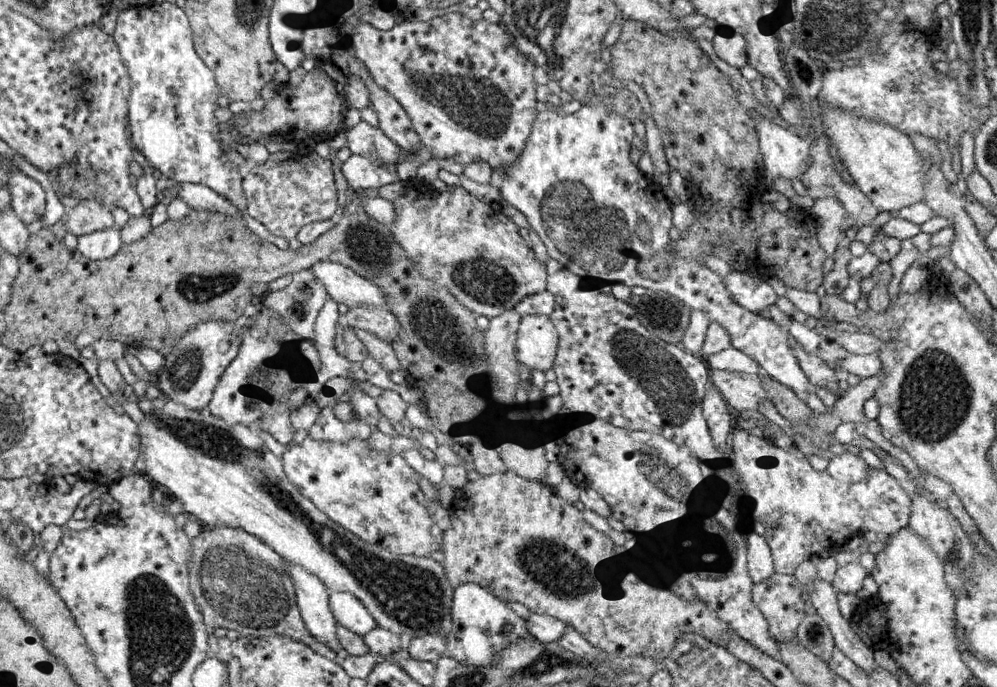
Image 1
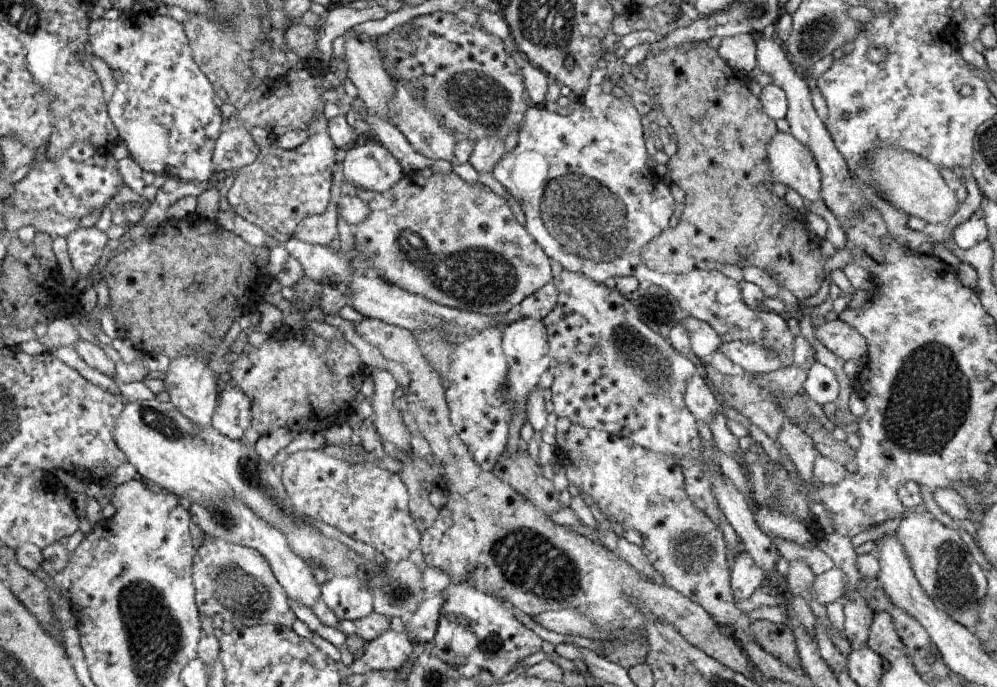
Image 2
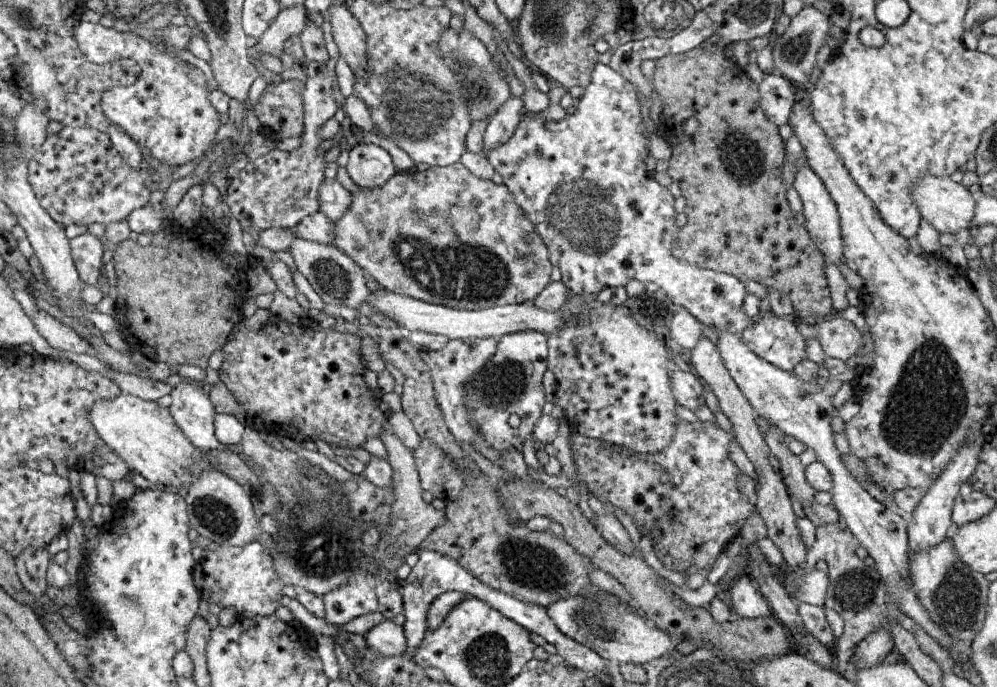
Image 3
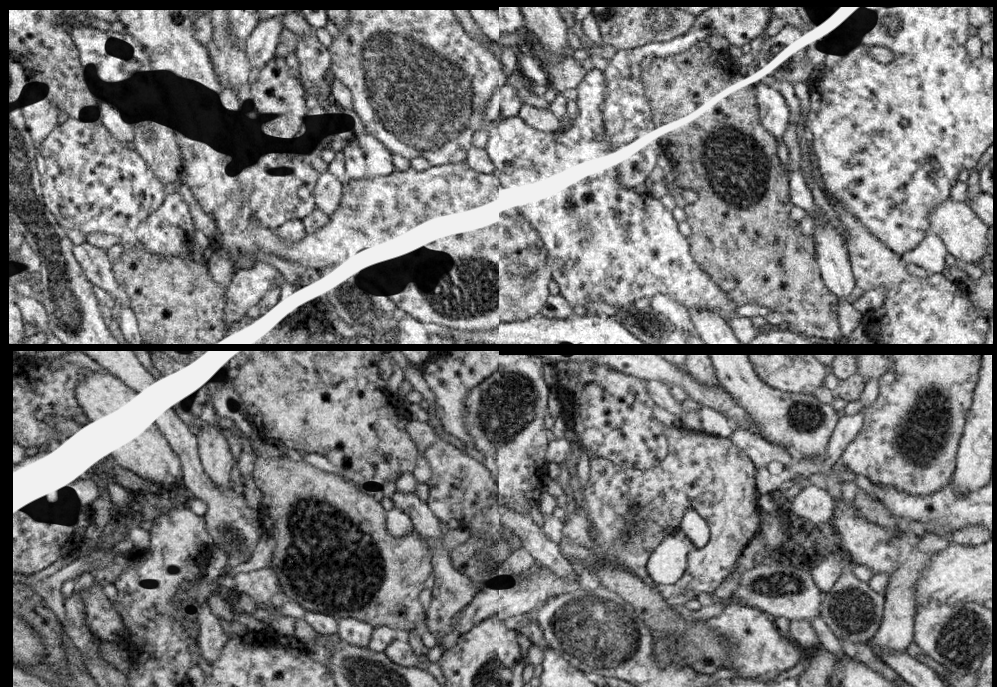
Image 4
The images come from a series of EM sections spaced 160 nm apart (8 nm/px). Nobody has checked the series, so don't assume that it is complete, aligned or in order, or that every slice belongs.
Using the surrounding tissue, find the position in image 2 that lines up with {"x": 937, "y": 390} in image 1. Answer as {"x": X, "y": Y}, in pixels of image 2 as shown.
{"x": 938, "y": 389}

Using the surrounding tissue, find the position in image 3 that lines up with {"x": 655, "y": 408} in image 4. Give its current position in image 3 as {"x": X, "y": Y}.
{"x": 656, "y": 388}

